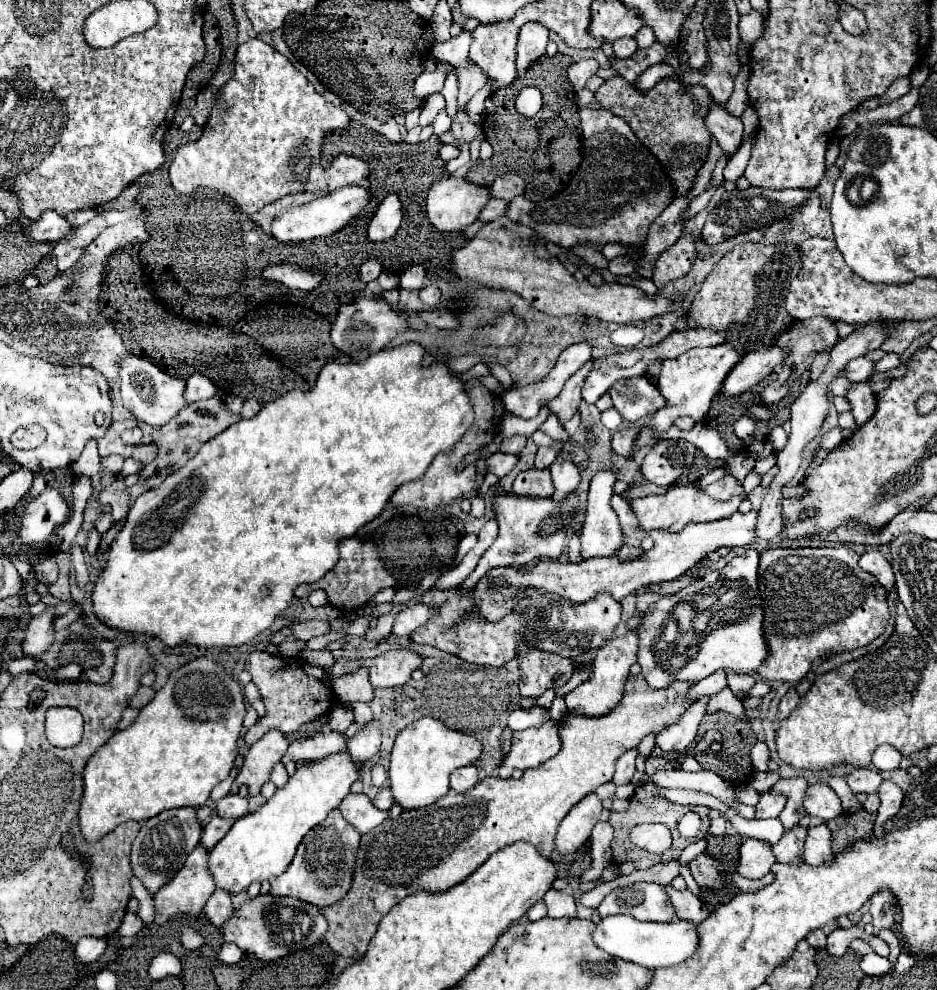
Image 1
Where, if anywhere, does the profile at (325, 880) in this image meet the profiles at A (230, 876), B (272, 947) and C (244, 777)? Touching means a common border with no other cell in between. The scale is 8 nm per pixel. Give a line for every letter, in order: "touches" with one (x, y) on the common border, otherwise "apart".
A: touches (300, 843)
B: touches (296, 898)
C: apart

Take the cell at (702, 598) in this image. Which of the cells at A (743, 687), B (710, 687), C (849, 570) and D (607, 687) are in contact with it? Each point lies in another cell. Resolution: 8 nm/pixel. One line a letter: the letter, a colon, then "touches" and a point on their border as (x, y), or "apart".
A: touches (744, 673)
B: touches (710, 675)
C: touches (763, 613)
D: touches (638, 643)

